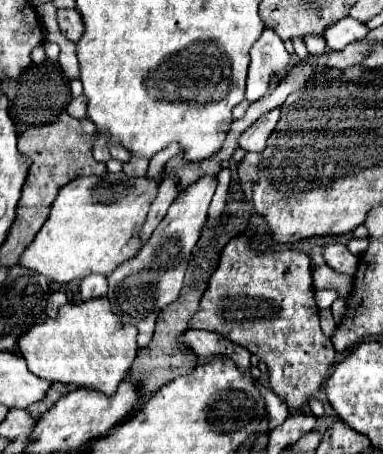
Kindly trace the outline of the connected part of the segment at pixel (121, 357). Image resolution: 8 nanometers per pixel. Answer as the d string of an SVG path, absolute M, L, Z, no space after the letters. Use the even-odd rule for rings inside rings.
M94 298L88 302L62 306L54 320L36 324L32 330L22 334L18 348L26 358L30 372L38 378L76 384L80 388L112 396L118 384L130 374L136 360L136 334L138 330L134 326L122 324L110 310L110 302L106 298Z

